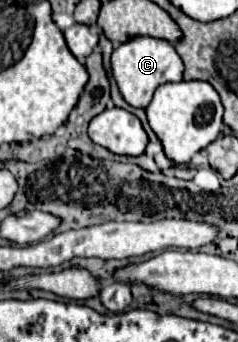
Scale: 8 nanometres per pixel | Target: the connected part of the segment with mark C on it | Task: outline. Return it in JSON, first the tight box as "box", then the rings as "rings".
{"box":[110,36,184,108],"rings":[[[138,36],[132,38],[130,42],[120,44],[112,54],[110,66],[122,98],[134,108],[146,108],[152,100],[154,90],[166,82],[180,82],[184,70],[184,64],[170,42],[158,38],[146,38],[146,36]]]}

